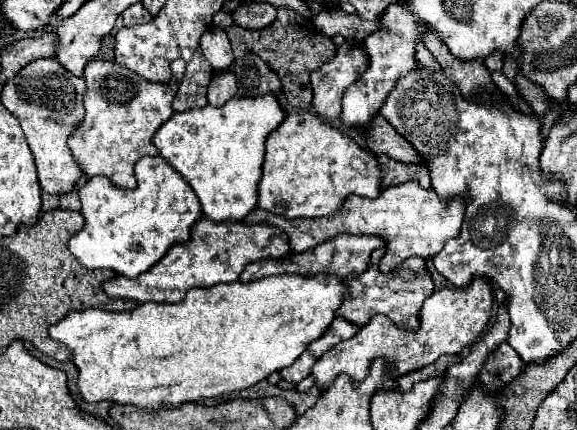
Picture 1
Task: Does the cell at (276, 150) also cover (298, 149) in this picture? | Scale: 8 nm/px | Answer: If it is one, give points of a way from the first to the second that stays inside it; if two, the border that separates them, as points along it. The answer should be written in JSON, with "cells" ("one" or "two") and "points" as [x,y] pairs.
{"cells":"one","points":[[279,143]]}

